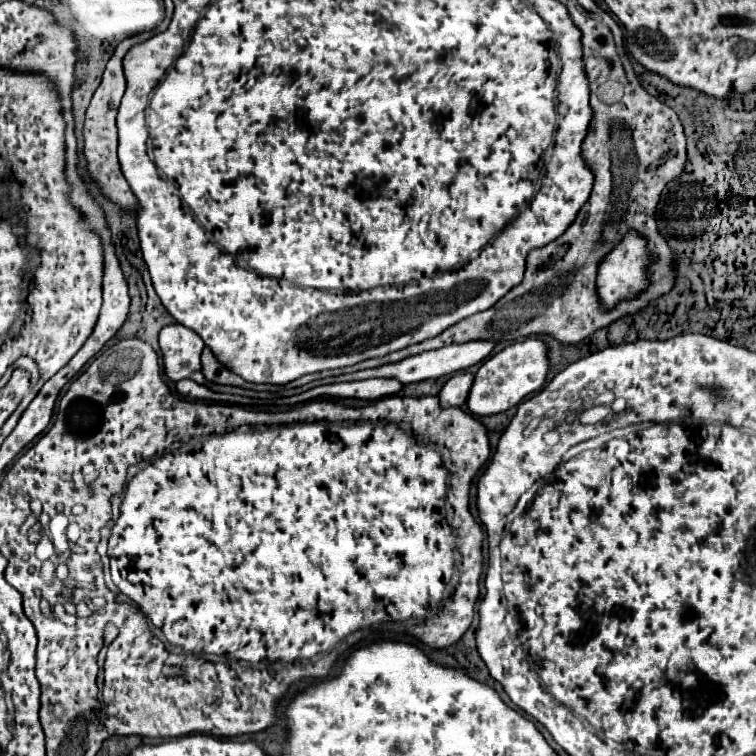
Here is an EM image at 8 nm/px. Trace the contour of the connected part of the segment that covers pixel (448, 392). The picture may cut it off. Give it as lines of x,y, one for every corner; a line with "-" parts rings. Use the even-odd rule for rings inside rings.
455,374
439,392
441,408
463,406
465,400
467,400
471,382
473,382
473,374

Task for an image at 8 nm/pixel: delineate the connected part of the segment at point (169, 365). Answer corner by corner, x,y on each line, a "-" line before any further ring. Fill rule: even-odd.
181,324
163,326
159,332
159,348
163,356
165,374
173,382
191,378
197,384
209,386
209,382
201,374
201,364
199,364
199,354
203,346
205,346
203,340
193,330

